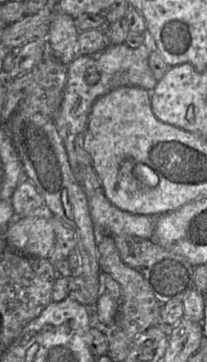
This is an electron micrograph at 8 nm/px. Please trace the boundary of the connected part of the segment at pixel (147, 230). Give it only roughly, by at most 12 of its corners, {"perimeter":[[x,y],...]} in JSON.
{"perimeter":[[101,188],[88,206],[97,238],[152,239],[160,215],[120,210]]}

